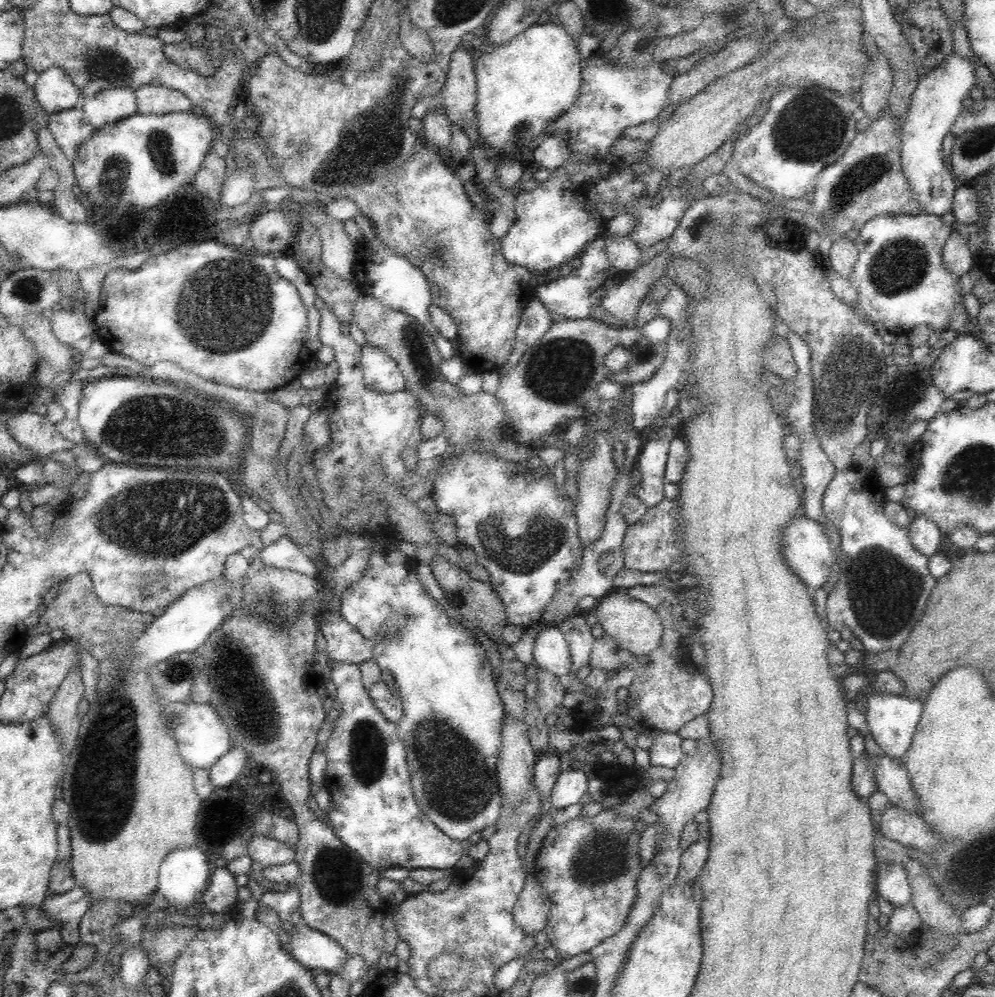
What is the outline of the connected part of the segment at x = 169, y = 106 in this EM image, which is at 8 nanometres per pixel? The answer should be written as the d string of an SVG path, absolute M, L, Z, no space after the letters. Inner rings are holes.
M156 84L137 88L136 109L142 115L167 115L175 112L190 112L193 104L182 92Z

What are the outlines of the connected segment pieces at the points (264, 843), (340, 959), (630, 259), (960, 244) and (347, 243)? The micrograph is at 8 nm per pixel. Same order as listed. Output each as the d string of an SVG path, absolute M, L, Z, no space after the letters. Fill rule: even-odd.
M253 835L247 846L247 856L263 867L284 865L295 861L296 846L292 847L262 835Z
M302 925L294 926L288 951L302 966L312 970L322 968L331 974L343 968L349 958L337 940Z
M606 234L605 249L607 259L616 271L634 272L643 262L641 259L641 248L629 235L610 236Z
M958 229L948 236L943 246L942 260L944 267L958 277L975 269L976 258L970 253L967 241L958 233Z
M333 220L317 229L322 243L322 262L336 276L344 280L353 280L354 258L359 242L350 240L344 230L344 221Z

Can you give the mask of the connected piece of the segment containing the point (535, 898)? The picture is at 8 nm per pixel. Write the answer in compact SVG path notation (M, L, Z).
M533 875L527 876L513 907L516 925L531 935L544 931L550 918L551 902Z

